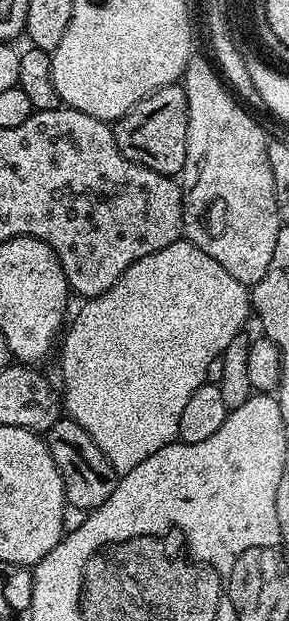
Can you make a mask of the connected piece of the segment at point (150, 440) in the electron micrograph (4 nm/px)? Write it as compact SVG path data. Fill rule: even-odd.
M180 240L173 244L165 244L165 248L153 252L149 256L141 256L141 260L137 260L133 264L129 264L129 268L125 268L121 280L117 280L117 284L113 284L113 288L109 288L109 292L96 298L88 298L82 305L83 307L76 312L75 319L72 322L70 319L57 350L59 366L63 369L61 402L65 407L66 417L81 424L81 428L85 428L85 432L89 432L93 444L97 444L97 448L101 448L105 460L109 460L116 475L122 476L128 474L133 468L137 468L137 464L141 464L141 460L149 460L149 456L153 456L153 452L165 448L170 442L178 439L181 412L185 408L189 396L193 396L193 392L197 392L197 388L201 388L207 381L209 363L222 358L225 348L229 348L231 341L240 337L242 330L239 329L246 324L247 317L252 317L251 292L248 286L241 284L241 280L229 276L229 272L225 272L225 268L221 268L221 264L217 264L217 260L213 260L213 256L209 256L209 252L201 252L201 248L197 248L192 242Z

